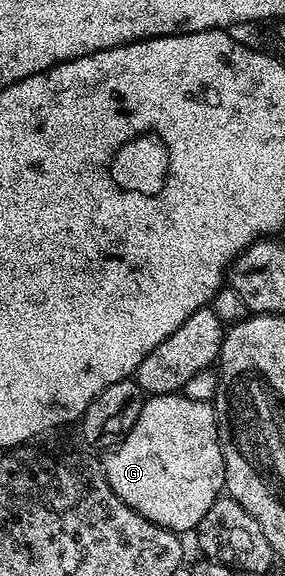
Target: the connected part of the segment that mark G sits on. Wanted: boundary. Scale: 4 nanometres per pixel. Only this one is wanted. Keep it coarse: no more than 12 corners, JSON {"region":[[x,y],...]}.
{"region":[[150,396],[104,454],[143,519],[196,530],[225,489],[217,416]]}

